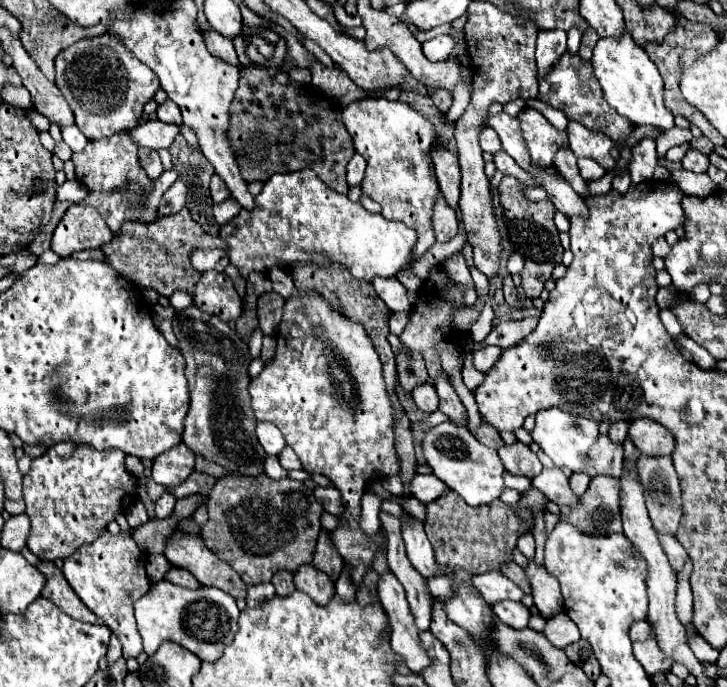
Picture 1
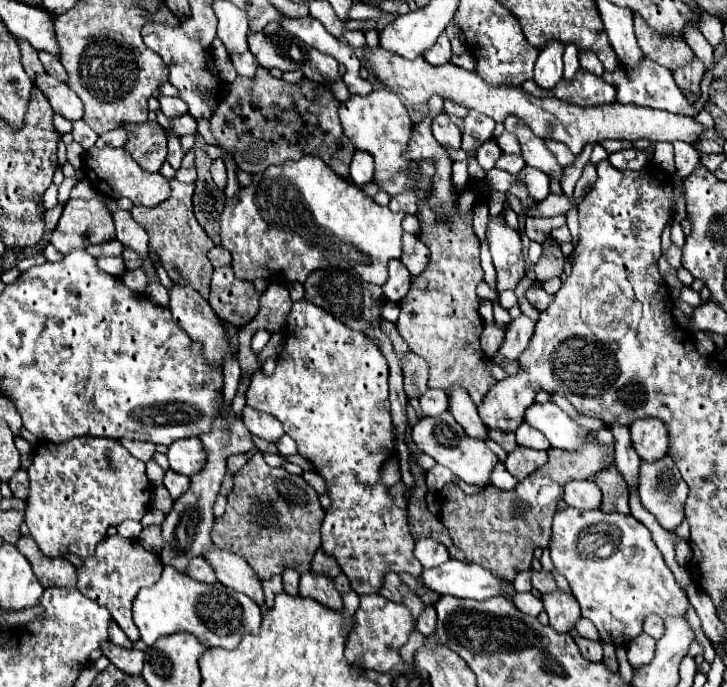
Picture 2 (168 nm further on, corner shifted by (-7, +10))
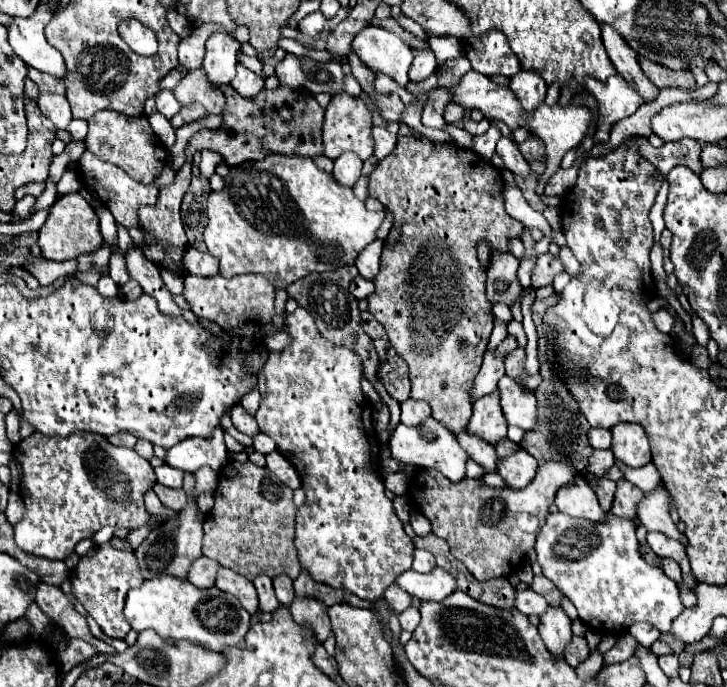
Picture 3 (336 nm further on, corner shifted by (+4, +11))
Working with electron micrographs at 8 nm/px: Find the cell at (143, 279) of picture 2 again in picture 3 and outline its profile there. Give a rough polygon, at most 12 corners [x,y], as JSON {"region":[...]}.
{"region":[[102,276],[94,288],[104,298],[120,296],[116,282]]}

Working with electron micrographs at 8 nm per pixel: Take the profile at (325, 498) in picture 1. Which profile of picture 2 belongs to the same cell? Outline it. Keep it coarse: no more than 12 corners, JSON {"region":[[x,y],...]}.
{"region":[[305,471],[305,481],[319,493],[327,493],[325,479],[315,471]]}

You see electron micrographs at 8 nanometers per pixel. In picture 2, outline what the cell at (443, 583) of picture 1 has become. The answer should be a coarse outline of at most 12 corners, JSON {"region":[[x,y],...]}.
{"region":[[449,559],[421,579],[441,595],[483,601],[505,595],[501,575]]}

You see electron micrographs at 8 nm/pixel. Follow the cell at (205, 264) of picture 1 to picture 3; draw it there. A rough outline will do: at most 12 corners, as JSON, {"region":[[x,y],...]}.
{"region":[[186,248],[186,274],[204,278],[218,274],[218,260]]}

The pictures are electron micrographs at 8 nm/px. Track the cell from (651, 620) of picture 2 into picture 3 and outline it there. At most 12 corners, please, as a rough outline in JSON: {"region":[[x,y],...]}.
{"region":[[648,622],[628,628],[638,644],[650,648],[660,638],[660,630]]}

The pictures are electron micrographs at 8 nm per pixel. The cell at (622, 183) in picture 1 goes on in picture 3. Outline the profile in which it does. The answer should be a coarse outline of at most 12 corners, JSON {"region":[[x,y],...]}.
{"region":[[636,138],[640,154],[662,174],[678,164],[702,172],[702,146],[682,138],[654,148]]}

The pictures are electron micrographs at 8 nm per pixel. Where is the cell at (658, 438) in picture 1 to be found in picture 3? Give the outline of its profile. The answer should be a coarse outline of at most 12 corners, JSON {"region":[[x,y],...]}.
{"region":[[640,424],[612,428],[616,460],[638,468],[650,462]]}

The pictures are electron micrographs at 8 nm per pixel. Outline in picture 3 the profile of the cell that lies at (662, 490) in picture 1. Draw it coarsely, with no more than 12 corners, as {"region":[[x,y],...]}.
{"region":[[662,484],[646,494],[638,518],[648,530],[688,544],[668,512]]}

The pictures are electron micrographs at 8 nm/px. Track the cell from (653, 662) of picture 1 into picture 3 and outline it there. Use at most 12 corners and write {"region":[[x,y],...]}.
{"region":[[622,634],[604,654],[604,666],[628,660],[636,640]]}

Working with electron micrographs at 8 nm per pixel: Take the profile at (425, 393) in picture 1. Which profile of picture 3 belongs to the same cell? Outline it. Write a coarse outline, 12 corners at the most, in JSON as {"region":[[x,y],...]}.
{"region":[[406,400],[402,424],[420,426],[430,416],[430,406],[420,400]]}

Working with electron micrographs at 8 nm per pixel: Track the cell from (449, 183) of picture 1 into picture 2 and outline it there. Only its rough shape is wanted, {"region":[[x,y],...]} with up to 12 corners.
{"region":[[445,113],[433,119],[433,137],[461,147],[461,131]]}

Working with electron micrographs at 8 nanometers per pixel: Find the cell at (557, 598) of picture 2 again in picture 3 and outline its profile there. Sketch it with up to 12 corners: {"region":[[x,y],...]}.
{"region":[[562,608],[540,616],[540,636],[556,660],[572,640]]}

